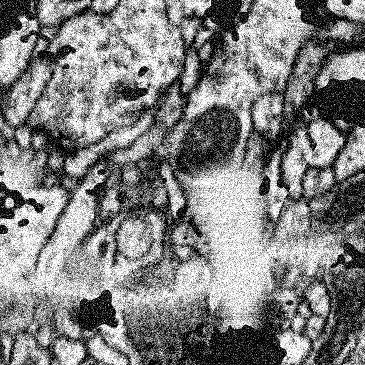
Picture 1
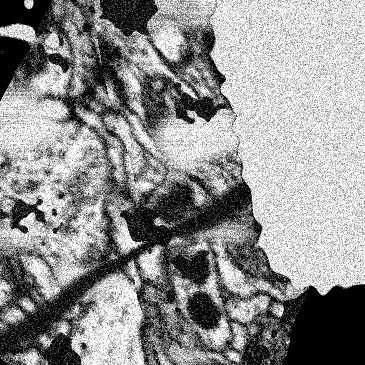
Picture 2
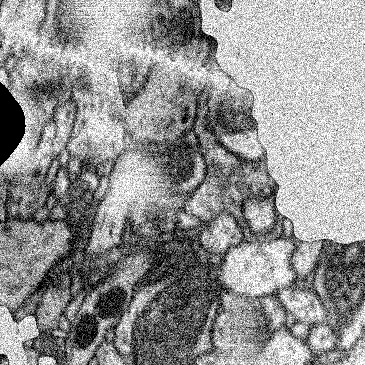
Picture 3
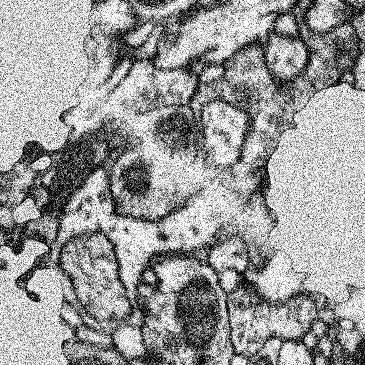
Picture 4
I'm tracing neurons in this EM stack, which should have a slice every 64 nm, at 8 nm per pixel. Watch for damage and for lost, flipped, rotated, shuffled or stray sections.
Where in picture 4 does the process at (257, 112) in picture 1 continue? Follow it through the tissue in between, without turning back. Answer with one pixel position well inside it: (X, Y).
(285, 56)

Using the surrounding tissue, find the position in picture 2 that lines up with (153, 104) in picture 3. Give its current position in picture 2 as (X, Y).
(122, 201)

